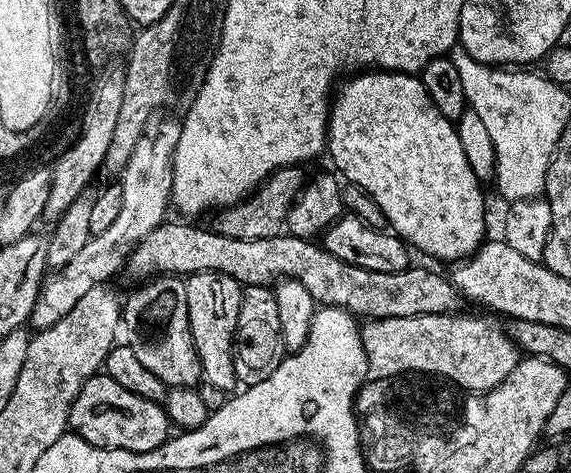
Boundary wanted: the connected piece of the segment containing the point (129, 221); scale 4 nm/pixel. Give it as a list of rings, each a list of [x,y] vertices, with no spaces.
[[[175,119],[152,120],[141,133],[138,143],[131,151],[124,171],[119,175],[119,184],[123,191],[122,209],[102,234],[89,237],[87,244],[79,250],[79,255],[71,259],[61,269],[53,269],[41,282],[41,290],[35,299],[31,318],[34,330],[40,331],[59,323],[91,287],[106,284],[111,277],[124,270],[135,246],[159,224],[164,222],[165,211],[169,209],[173,182],[173,155],[181,134],[181,124]]]

